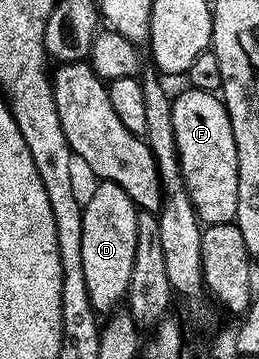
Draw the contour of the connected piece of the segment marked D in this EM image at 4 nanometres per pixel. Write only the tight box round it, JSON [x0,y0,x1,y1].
[83,180,138,314]

